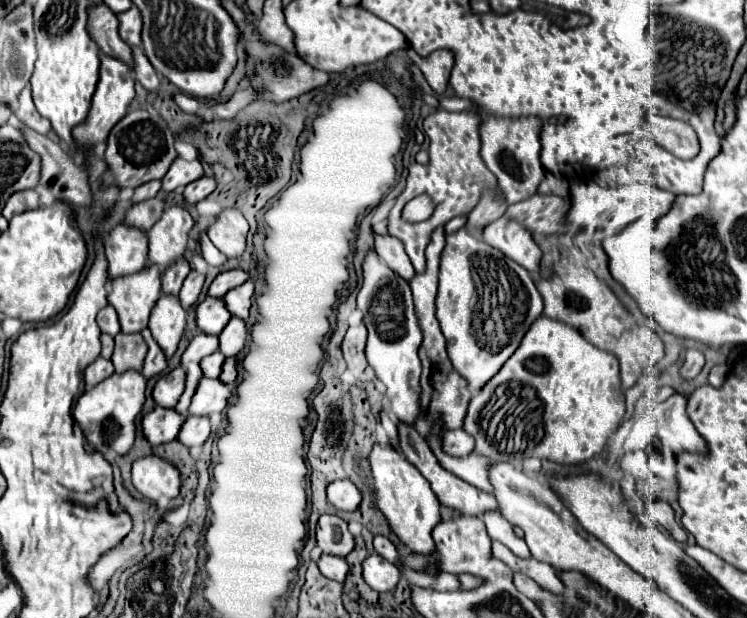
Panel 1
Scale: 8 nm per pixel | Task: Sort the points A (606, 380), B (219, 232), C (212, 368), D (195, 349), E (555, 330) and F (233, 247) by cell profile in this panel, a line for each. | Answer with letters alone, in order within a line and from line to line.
A E
B F
C
D

